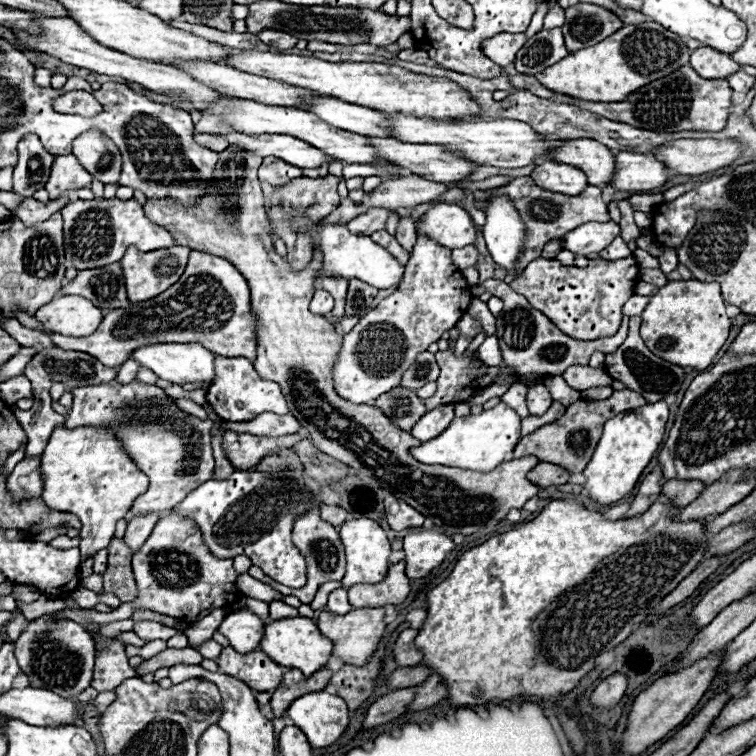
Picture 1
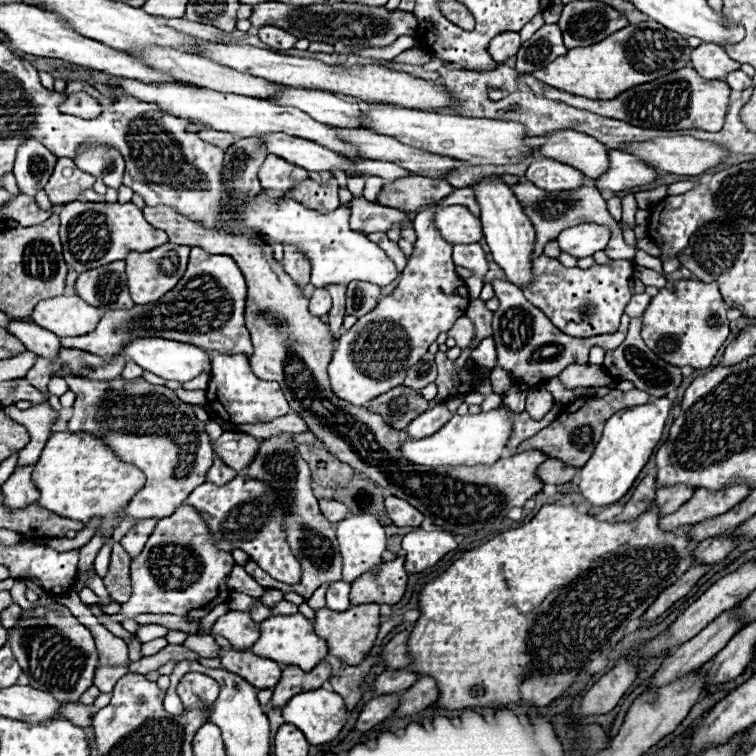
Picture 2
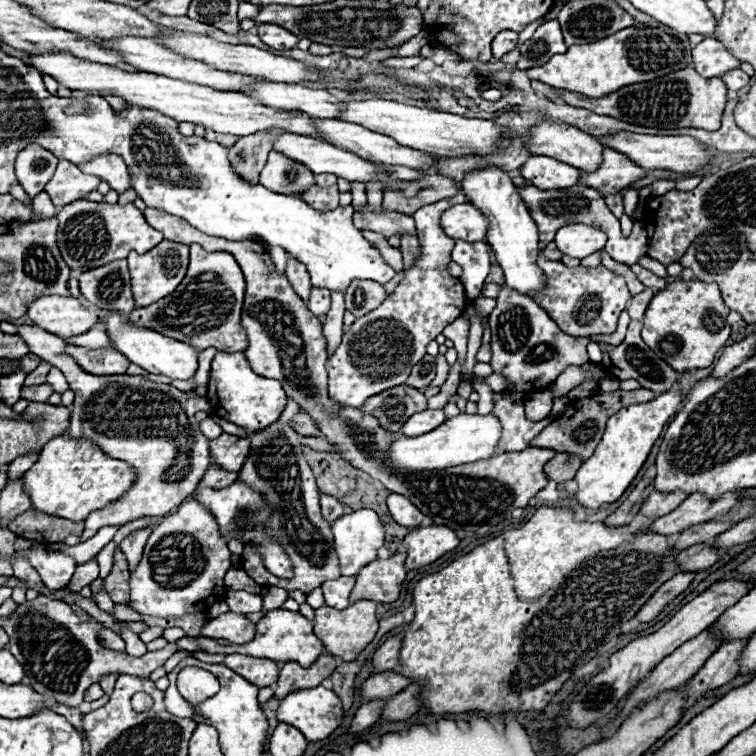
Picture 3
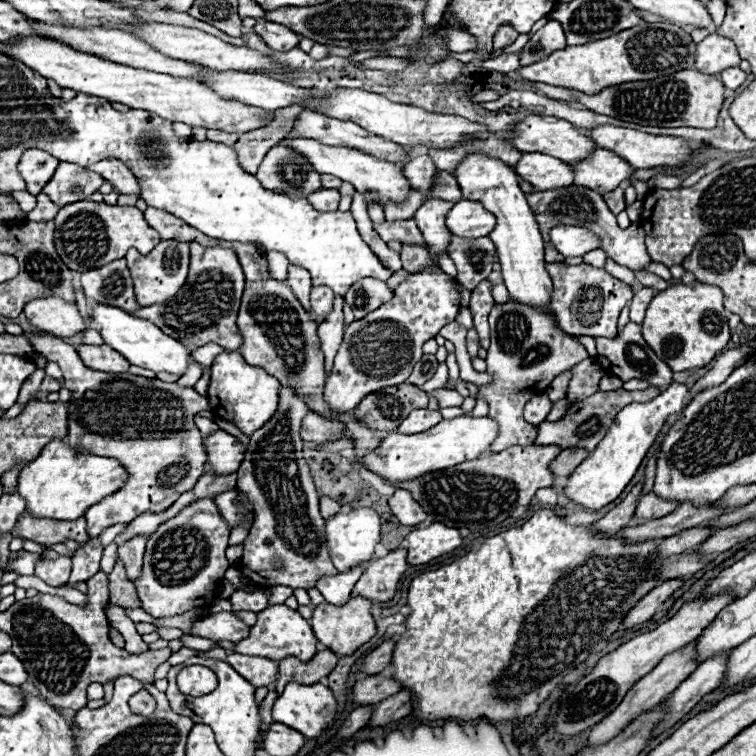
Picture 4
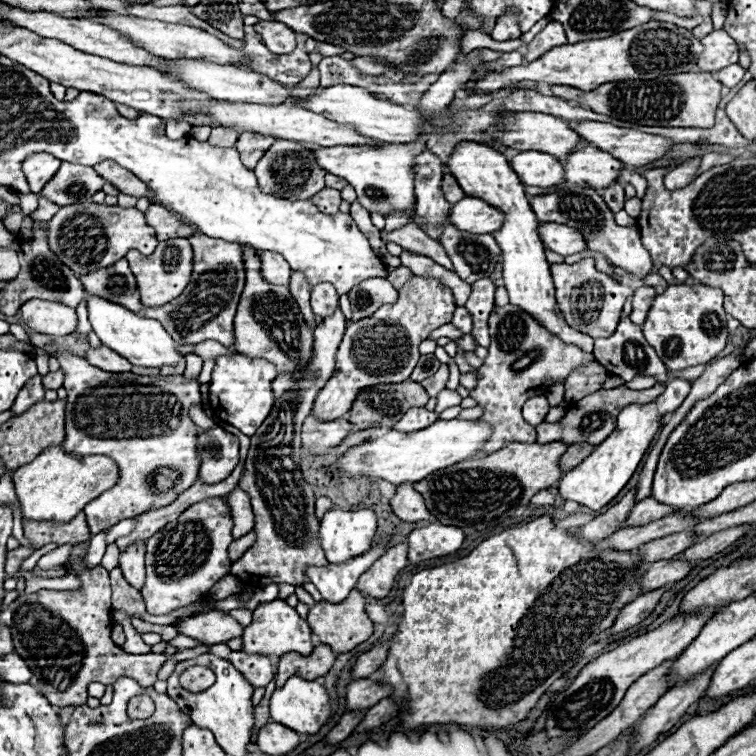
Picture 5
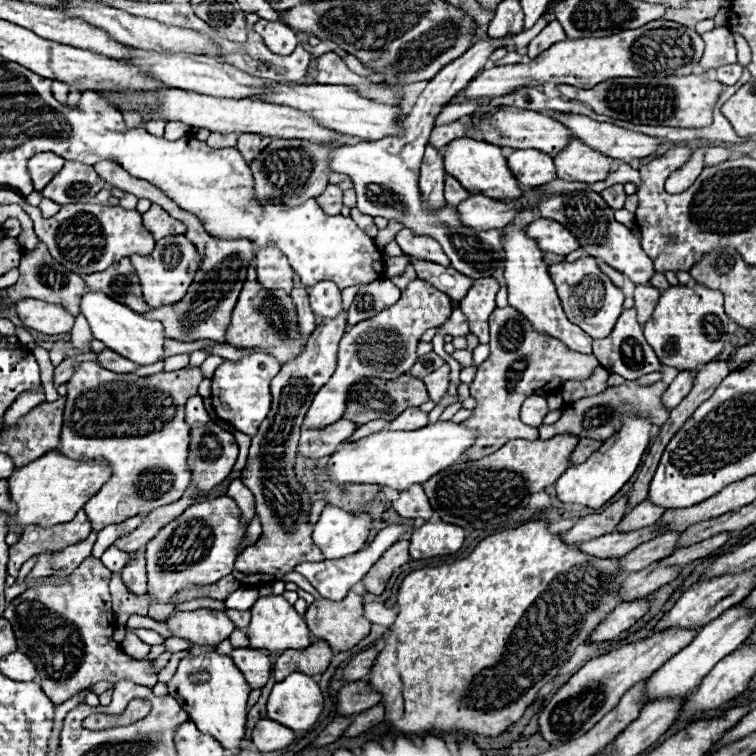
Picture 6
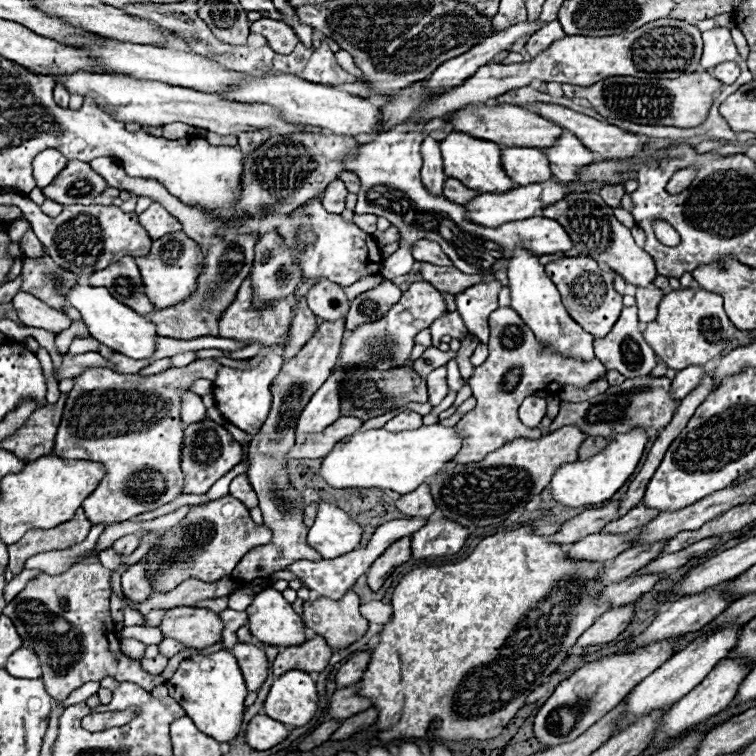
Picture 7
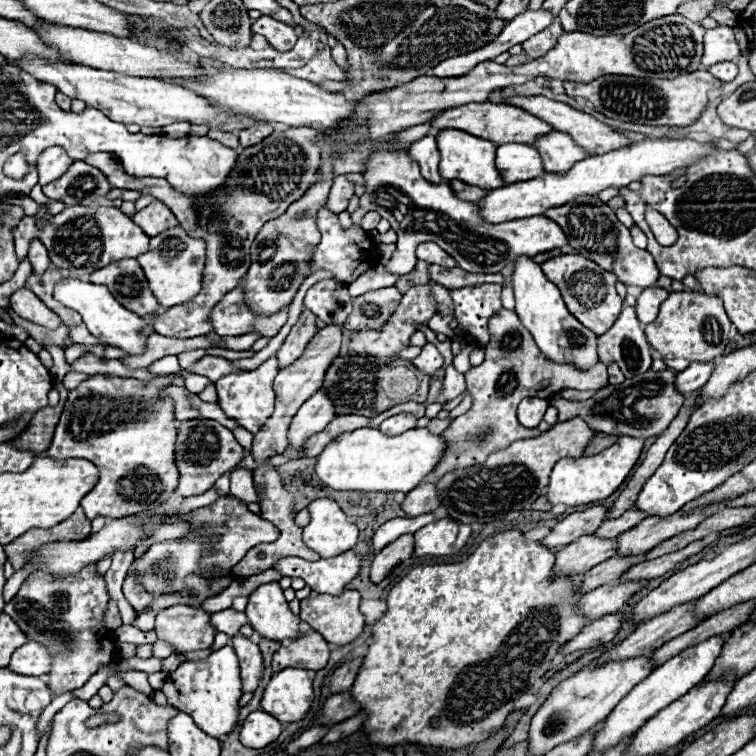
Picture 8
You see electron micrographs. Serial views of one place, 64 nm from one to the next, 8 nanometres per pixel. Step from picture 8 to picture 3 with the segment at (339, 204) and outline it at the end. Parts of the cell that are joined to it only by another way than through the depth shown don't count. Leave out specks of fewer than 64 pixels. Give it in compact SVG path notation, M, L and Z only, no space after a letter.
M312 186L306 192L302 192L300 198L306 200L316 210L334 210L338 206L338 188L336 186L332 186L332 188Z

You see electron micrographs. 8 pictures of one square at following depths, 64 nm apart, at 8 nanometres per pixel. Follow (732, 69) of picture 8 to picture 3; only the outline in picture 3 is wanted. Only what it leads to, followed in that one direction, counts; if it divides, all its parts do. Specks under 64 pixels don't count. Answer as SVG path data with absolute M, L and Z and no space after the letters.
M736 68L736 70L726 72L726 74L722 76L722 80L726 82L728 90L740 90L742 86L746 86L746 84L748 84L750 76L748 76L748 74L744 74L740 68Z

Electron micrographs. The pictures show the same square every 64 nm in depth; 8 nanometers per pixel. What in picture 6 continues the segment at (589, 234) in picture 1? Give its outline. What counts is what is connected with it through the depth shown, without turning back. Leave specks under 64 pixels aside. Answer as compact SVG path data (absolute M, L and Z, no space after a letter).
M538 218L526 226L526 236L532 236L532 240L538 242L538 248L542 252L554 252L554 254L570 254L578 250L578 240L560 224L554 220Z

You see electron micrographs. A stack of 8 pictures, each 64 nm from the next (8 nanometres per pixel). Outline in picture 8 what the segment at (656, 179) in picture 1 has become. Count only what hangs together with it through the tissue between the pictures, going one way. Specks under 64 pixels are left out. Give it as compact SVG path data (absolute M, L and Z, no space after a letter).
M552 130L550 134L538 136L532 146L542 156L542 166L546 172L568 172L570 166L578 160L584 160L588 154L572 142L568 134Z

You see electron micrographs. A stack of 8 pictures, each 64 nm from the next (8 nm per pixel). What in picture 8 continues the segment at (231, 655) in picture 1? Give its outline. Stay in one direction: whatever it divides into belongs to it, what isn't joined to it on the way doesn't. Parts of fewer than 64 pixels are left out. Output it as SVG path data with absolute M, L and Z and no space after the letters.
M242 634L234 636L232 646L234 646L238 660L240 660L242 692L254 692L254 688L262 680L262 672L264 672L260 648L258 648L258 644L254 644L250 638L246 638Z

